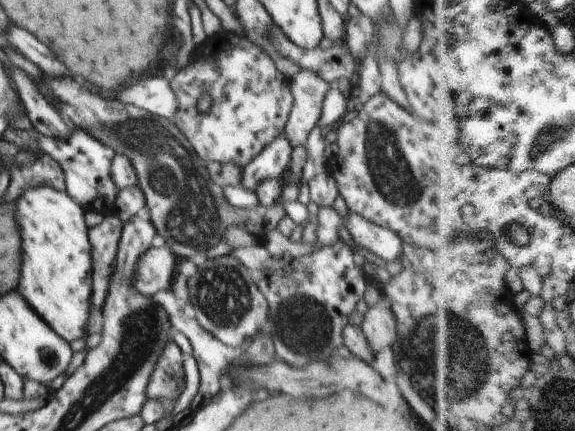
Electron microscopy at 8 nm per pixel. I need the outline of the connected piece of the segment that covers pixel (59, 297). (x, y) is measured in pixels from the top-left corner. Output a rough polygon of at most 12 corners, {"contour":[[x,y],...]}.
{"contour":[[67,191],[16,199],[17,286],[66,342],[86,338],[92,242]]}

